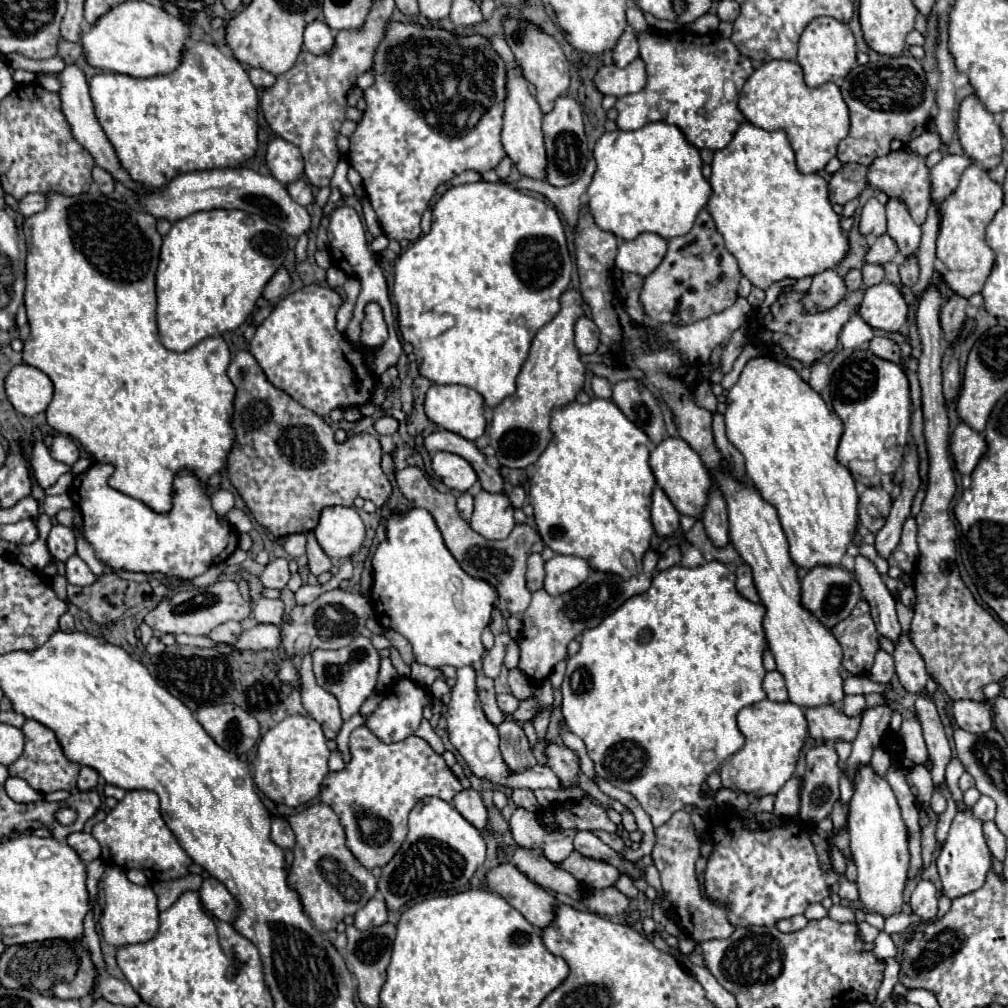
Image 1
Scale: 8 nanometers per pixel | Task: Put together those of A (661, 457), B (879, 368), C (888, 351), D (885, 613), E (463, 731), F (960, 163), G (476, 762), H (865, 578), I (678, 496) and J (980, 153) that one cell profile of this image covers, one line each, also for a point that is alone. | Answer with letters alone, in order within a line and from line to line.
A I
B
C
D H
E G
F
J

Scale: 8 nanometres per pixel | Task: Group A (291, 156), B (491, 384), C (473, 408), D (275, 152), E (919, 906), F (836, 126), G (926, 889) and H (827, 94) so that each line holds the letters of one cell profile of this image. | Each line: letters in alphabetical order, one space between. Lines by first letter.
A D
B
C
E G
F H

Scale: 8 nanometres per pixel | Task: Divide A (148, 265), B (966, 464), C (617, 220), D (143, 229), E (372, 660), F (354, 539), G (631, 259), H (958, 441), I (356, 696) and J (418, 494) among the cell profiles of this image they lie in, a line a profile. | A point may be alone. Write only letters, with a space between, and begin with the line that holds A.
A D
B H
C
E I
F
G
J

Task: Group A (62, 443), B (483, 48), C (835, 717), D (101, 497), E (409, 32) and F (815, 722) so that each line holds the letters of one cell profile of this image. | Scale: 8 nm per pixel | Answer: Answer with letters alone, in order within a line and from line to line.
A
B E
C F
D

